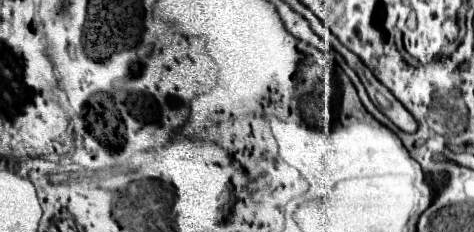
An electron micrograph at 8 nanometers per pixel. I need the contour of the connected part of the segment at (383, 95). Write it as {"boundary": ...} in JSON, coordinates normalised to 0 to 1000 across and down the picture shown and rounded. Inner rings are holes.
{"boundary":[[[675,129],[671,147],[675,147],[688,181],[696,181],[700,207],[705,207],[709,224],[717,224],[717,233],[730,250],[734,284],[759,328],[759,345],[764,345],[764,362],[768,362],[768,379],[772,379],[781,431],[789,440],[789,457],[793,457],[810,500],[819,500],[844,560],[852,560],[852,569],[878,569],[882,526],[873,517],[873,500],[848,457],[848,440],[840,440],[840,431],[823,405],[823,388],[819,388],[810,362],[802,362],[802,353],[793,345],[793,328],[772,293],[772,276],[768,276],[747,224],[738,224],[726,190],[717,190],[705,147],[696,147],[696,138],[688,147],[684,129]]]}

